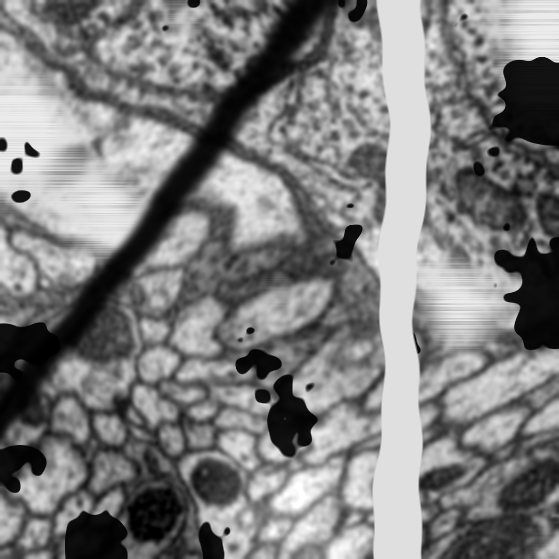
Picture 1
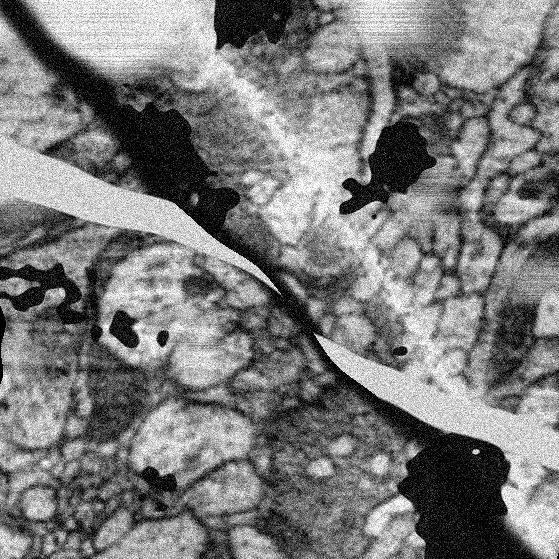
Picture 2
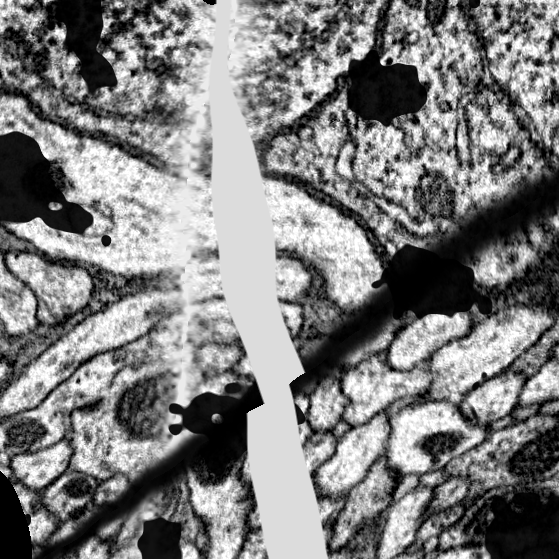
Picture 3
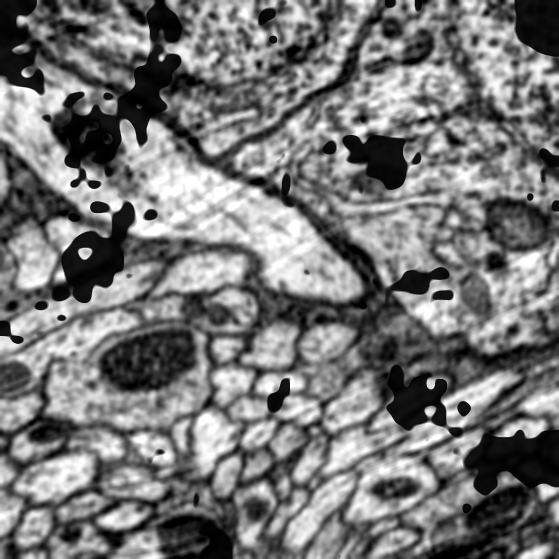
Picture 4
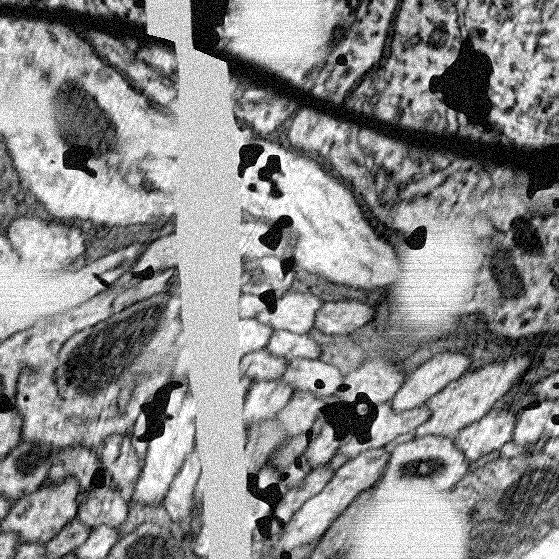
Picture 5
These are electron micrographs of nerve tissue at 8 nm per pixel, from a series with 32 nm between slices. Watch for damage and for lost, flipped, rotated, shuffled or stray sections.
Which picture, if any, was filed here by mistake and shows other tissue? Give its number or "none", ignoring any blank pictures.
2

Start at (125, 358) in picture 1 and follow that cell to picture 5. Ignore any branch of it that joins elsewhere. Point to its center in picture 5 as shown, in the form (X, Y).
(78, 398)

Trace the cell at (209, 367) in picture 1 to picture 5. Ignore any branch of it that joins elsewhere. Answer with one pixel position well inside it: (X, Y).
(287, 344)

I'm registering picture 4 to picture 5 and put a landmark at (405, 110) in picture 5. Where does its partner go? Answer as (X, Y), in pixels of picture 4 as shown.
(369, 113)

